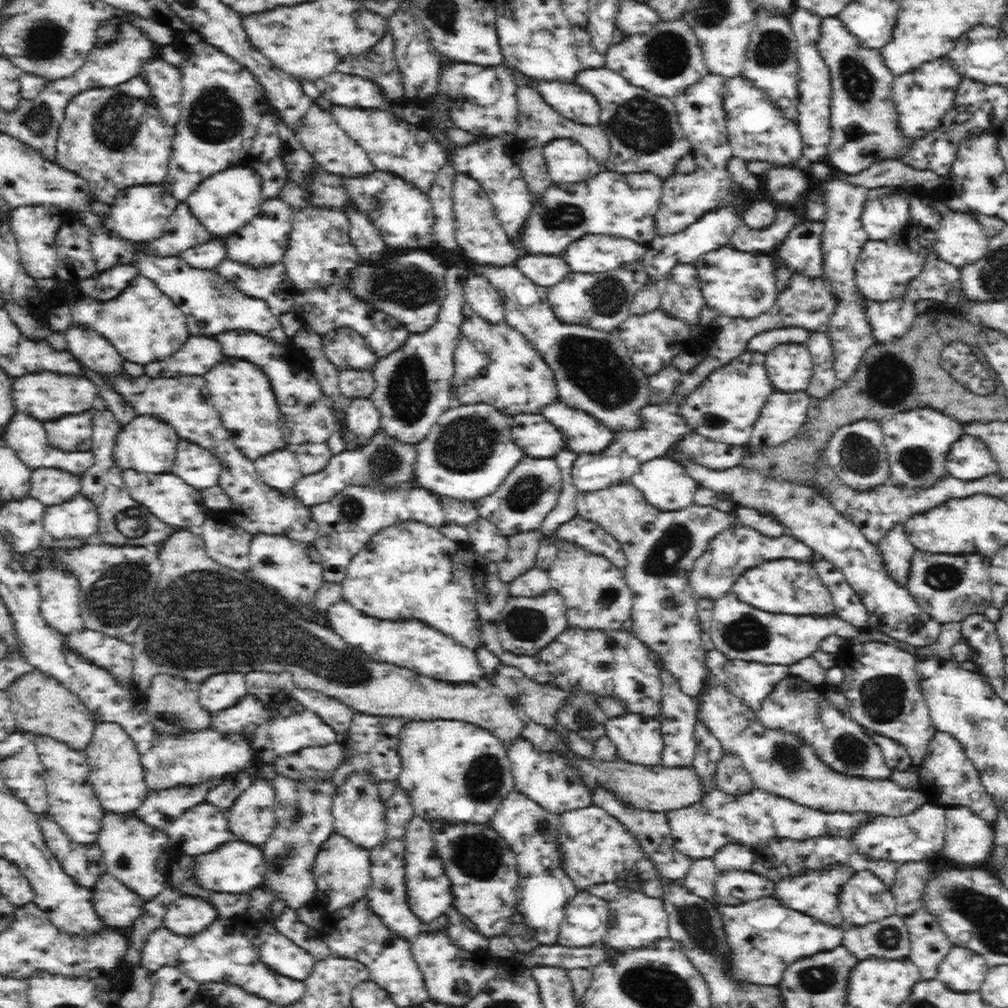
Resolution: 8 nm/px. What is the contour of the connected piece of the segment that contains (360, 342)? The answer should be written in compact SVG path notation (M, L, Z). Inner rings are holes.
M342 327L322 338L323 353L329 362L338 368L338 371L344 368L371 371L374 368L376 353L358 332Z

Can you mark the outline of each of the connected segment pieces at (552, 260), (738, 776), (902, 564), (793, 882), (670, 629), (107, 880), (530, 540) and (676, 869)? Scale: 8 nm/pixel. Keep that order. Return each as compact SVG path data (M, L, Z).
M523 254L516 264L528 278L536 284L547 287L562 282L572 269L566 264L561 255L528 255Z
M724 752L715 768L717 788L727 794L748 794L754 788L752 775L734 753Z
M897 522L884 535L878 546L880 546L886 567L894 575L894 579L898 579L906 586L911 558L917 548L910 542L909 534L906 533L905 522Z
M831 864L821 869L806 869L802 873L786 875L780 878L776 884L776 898L782 900L784 906L800 910L804 914L810 914L818 920L824 922L834 922L834 924L844 924L842 922L842 912L840 912L840 896L842 886L854 876L854 868L846 864Z
M631 480L626 481L625 483L618 483L616 486L606 487L604 490L595 490L594 492L589 493L579 492L576 499L576 508L577 516L589 520L590 522L594 522L597 525L602 525L606 531L610 532L610 534L616 538L616 540L622 543L622 549L624 549L624 552L626 553L626 559L628 559L628 564L624 568L626 583L633 593L633 605L631 608L631 631L636 638L640 639L649 648L651 654L658 661L659 666L661 666L661 670L665 670L674 677L674 680L680 685L682 692L696 698L696 696L699 694L701 686L703 685L703 680L705 679L707 670L705 664L706 655L704 655L705 651L702 648L702 642L700 638L700 636L702 636L702 630L700 629L698 613L696 613L696 601L698 598L694 594L694 590L690 585L689 572L694 568L695 560L698 560L698 558L700 558L706 552L710 539L714 538L714 536L716 536L716 534L718 534L721 530L724 530L726 526L730 526L730 524L738 524L738 519L734 518L732 514L726 514L726 512L731 512L731 508L720 511L712 508L711 506L700 506L694 504L680 510L660 510L654 505L651 505L650 502L644 498L644 493L642 493L638 487L634 486L634 483Z
M111 874L98 878L91 890L94 908L109 928L133 926L145 914L146 901Z
M541 529L530 530L507 536L509 550L504 560L497 560L498 576L506 584L510 584L522 574L536 566L536 554L538 554L540 542L544 534Z
M596 786L592 791L592 805L606 810L608 814L618 818L628 829L632 830L632 828L636 828L638 841L666 879L680 881L688 876L694 860L686 857L675 848L676 839L671 835L669 821L664 812L652 812L633 808L626 802L619 800L619 797L612 790L607 790L603 786Z

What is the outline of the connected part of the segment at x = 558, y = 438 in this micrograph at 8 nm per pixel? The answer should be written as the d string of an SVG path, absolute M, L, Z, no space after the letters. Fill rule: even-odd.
M518 414L514 415L514 439L519 446L532 458L555 458L563 451L569 451L567 437L546 415Z

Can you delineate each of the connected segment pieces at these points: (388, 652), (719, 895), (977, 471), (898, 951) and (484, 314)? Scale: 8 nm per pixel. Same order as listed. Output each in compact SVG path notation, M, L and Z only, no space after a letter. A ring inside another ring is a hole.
M344 600L336 602L328 608L328 618L336 634L343 640L373 658L376 662L394 664L411 670L423 677L430 677L451 684L480 683L484 670L479 665L478 657L473 650L460 646L450 636L426 626L418 620L406 622L390 622L365 615Z
M724 872L716 878L716 900L726 906L738 906L748 900L772 896L774 881L752 872Z
M964 434L953 445L953 450L950 450L946 458L946 467L952 477L963 481L977 481L1000 471L988 446L970 434Z
M900 916L887 917L862 927L847 928L850 930L846 930L842 946L861 961L867 958L906 959L910 954L910 934Z
M475 272L466 284L467 306L470 314L490 323L505 322L505 307L502 295L484 273Z

